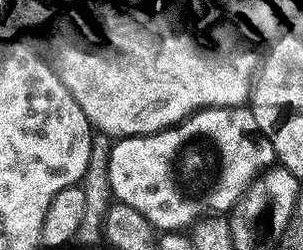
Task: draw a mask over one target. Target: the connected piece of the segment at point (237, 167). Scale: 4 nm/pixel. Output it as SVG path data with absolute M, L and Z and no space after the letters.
M250 107L207 108L204 112L193 114L188 120L176 126L176 128L159 132L155 136L138 136L137 138L118 141L114 145L112 156L109 158L108 178L111 183L111 195L118 203L124 204L125 206L133 206L133 210L137 210L137 214L145 214L145 218L149 218L149 222L160 233L178 232L183 234L204 223L208 218L223 218L228 214L234 213L239 205L242 204L243 199L247 196L247 192L255 184L256 180L264 172L276 167L276 164L277 161L273 146L269 142L269 138L265 138L261 126L257 126L257 118L252 114Z

